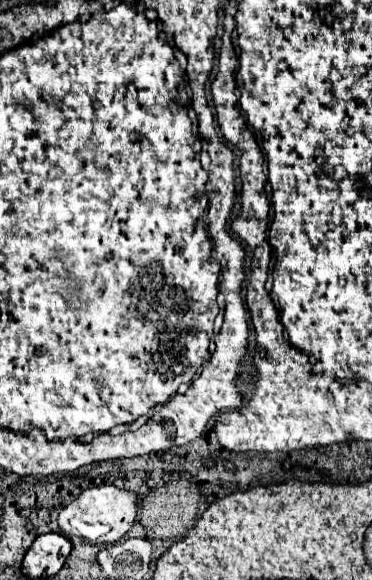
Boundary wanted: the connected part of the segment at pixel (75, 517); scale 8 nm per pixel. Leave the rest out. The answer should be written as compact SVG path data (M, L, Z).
M93 486L81 492L69 506L59 514L59 526L67 536L83 536L97 544L115 544L121 540L137 518L137 494L121 490L117 486Z

